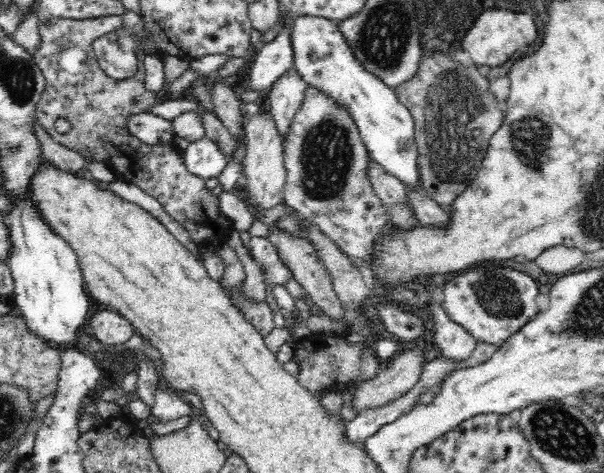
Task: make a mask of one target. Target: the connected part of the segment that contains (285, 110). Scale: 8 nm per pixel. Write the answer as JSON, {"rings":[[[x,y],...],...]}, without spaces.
{"rings":[[[291,69],[280,75],[270,87],[270,112],[277,124],[275,128],[279,128],[279,134],[283,138],[283,147],[294,115],[303,104],[307,86],[307,82],[299,76],[297,70]]]}

